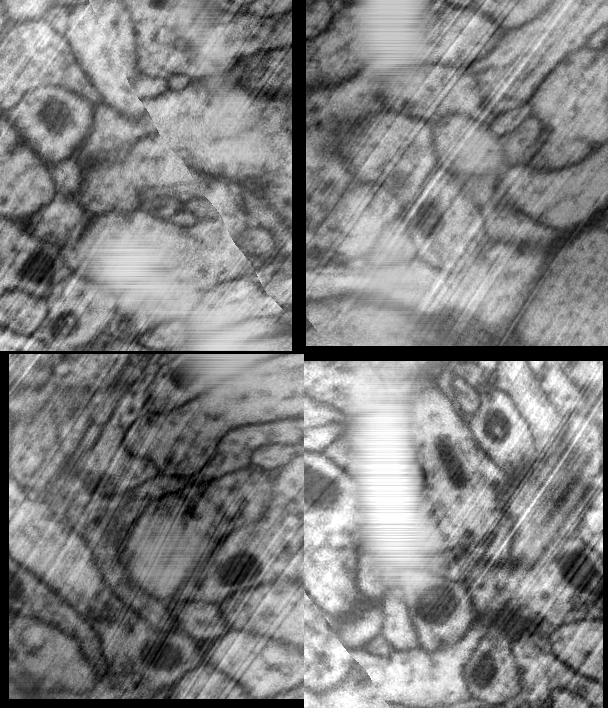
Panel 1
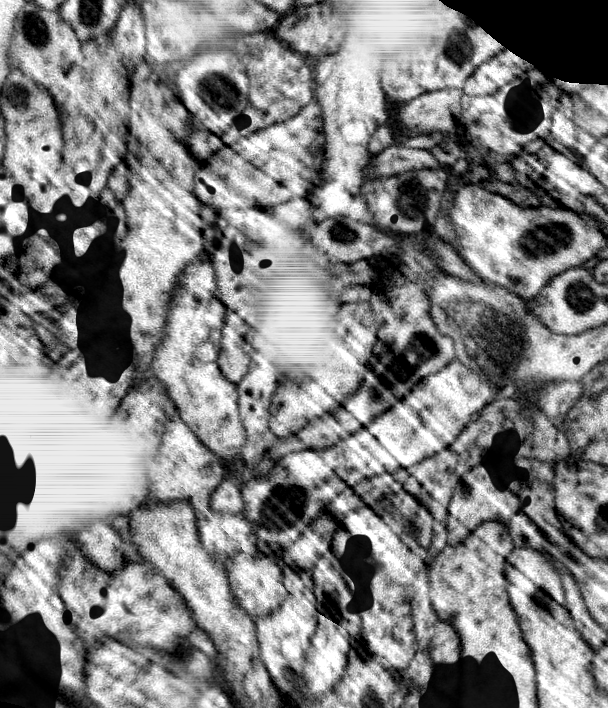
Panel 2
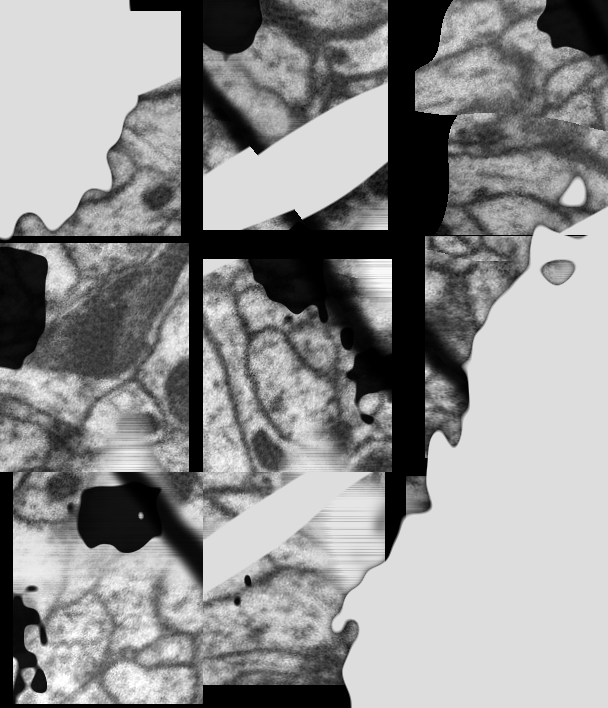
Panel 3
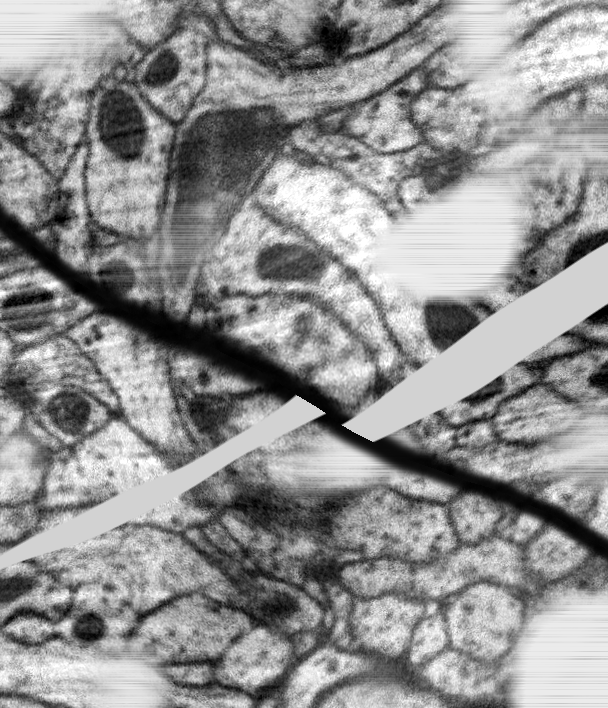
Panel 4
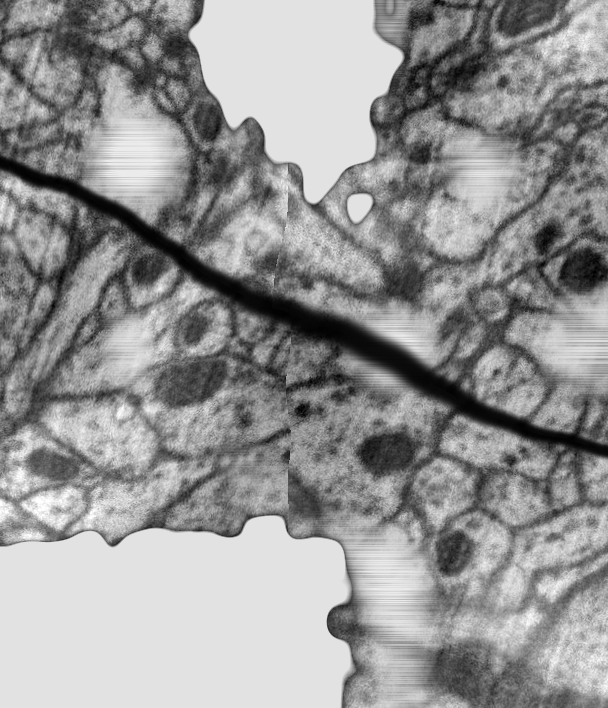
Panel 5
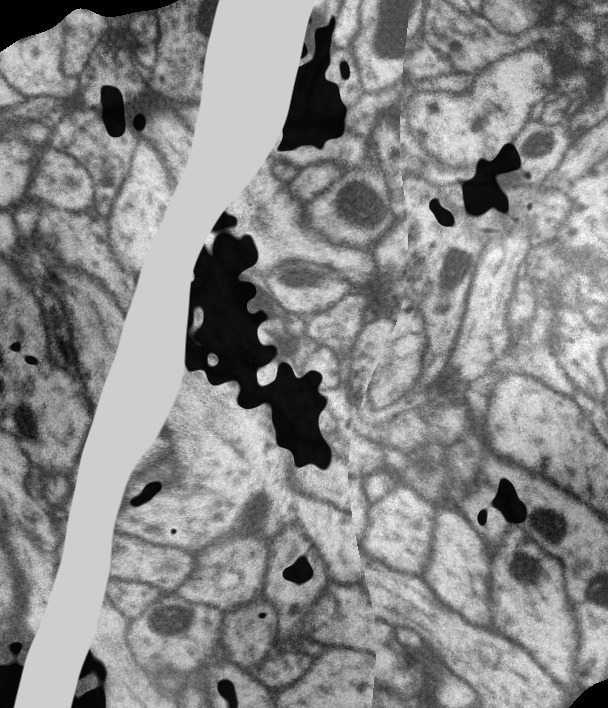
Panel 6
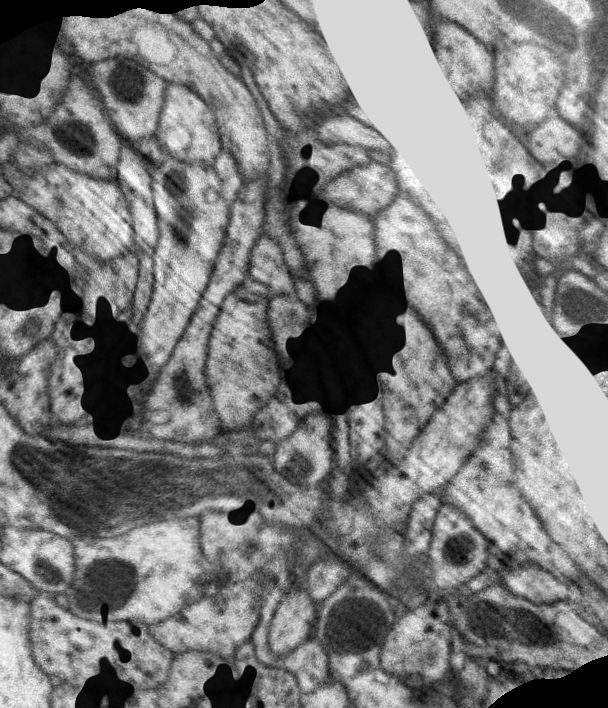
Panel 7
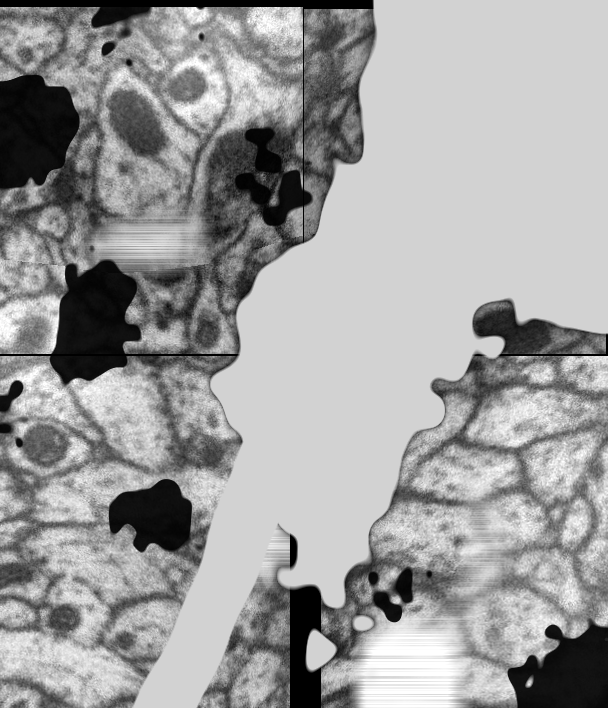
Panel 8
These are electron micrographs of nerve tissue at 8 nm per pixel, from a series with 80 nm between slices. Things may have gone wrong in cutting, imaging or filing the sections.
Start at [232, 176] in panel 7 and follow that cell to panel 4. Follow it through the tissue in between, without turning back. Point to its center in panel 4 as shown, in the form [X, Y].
[475, 434]

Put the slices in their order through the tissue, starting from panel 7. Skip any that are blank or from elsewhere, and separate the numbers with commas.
7, 3, 4, 8, 2, 1, 6, 5

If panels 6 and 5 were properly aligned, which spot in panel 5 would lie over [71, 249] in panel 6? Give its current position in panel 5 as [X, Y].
[128, 519]

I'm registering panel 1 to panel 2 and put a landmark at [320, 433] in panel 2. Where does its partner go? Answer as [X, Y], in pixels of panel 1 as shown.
[85, 647]

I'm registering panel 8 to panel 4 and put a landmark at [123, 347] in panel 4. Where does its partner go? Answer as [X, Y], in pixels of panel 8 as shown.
[118, 383]

